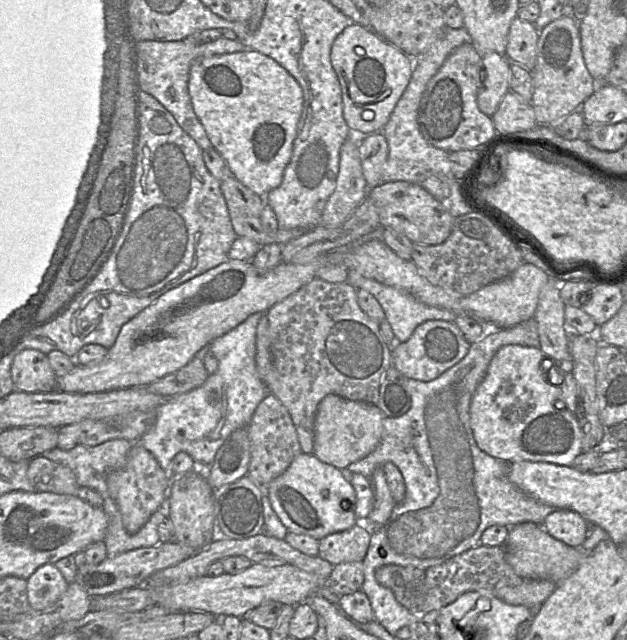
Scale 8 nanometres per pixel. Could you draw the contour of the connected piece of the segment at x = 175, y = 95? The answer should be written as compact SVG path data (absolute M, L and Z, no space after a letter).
M224 36L208 43L189 41L186 38L175 41L139 40L137 46L140 89L155 97L202 150L212 148L212 143L193 109L188 89L190 67L197 58L243 51L245 46L238 39L227 39Z

